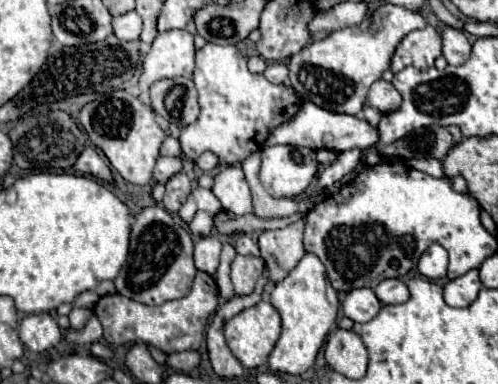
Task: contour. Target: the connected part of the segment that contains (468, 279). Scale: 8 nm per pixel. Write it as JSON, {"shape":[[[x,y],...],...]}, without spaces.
{"shape":[[[469,270],[469,274],[463,274],[451,282],[445,284],[445,302],[449,306],[459,306],[465,308],[471,302],[475,302],[479,290],[481,290],[481,280],[479,280],[479,270]]]}

